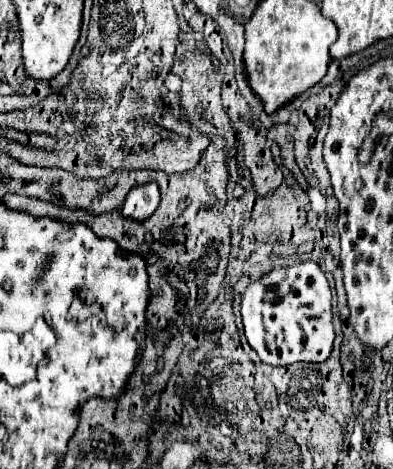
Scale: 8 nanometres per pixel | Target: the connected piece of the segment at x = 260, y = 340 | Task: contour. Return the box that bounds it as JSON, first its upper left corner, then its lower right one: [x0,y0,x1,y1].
[241,261,335,367]

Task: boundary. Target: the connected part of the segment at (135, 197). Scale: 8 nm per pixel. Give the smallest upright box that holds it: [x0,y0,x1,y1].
[122,183,159,221]

